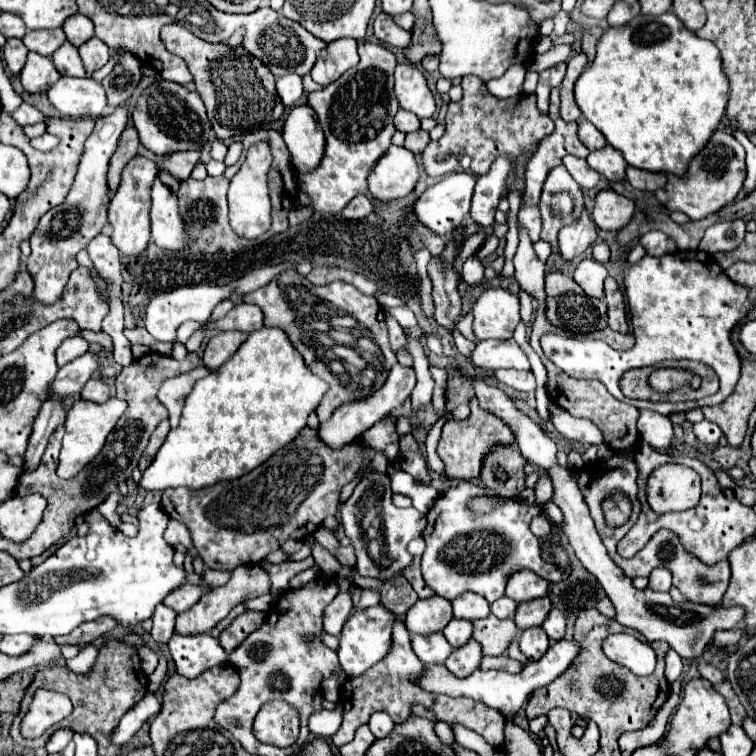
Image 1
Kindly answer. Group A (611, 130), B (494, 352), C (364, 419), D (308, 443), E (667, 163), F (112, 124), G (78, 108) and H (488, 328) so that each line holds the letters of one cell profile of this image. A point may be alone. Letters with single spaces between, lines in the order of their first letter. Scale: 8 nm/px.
A E
B
C
D
F
G
H

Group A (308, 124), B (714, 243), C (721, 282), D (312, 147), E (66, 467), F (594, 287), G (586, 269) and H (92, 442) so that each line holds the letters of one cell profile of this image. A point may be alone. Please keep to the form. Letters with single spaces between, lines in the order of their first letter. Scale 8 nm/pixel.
A D
B
C
E H
F G

